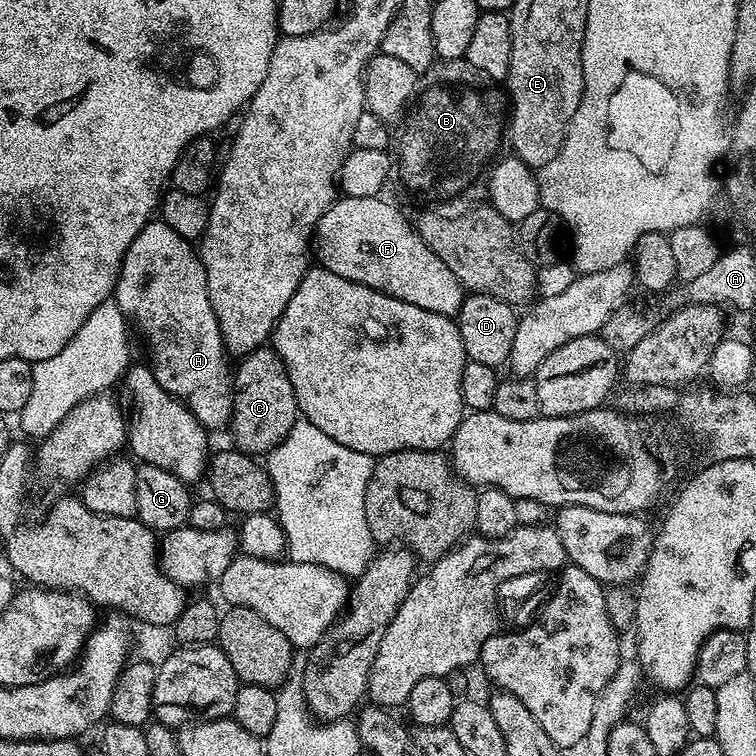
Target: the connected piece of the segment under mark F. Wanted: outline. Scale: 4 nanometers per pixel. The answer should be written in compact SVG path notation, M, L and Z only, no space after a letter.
M341 195L328 207L316 223L314 233L314 256L320 259L319 267L410 302L410 306L455 317L466 295L464 285L454 278L450 266L426 246L413 221L407 220L390 201L382 199L379 195L362 198Z

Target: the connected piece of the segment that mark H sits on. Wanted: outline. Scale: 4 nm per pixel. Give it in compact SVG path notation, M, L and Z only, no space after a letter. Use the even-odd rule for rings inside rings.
M159 218L149 220L148 225L138 234L138 238L130 242L130 250L126 250L122 258L114 299L124 317L135 327L136 324L140 327L140 332L148 343L149 358L147 359L150 361L154 378L158 378L158 386L162 386L162 390L166 390L176 399L183 400L203 428L227 429L232 419L234 372L230 364L228 368L230 353L224 347L222 330L214 314L214 306L210 306L206 270L204 263L200 261L197 245L182 238L182 234L178 234L175 230L170 230L170 226L166 226L163 220Z

